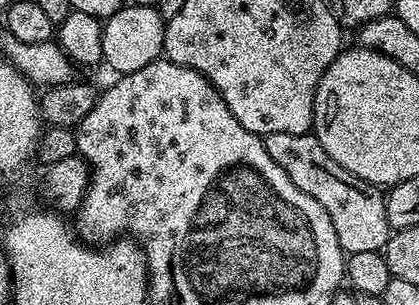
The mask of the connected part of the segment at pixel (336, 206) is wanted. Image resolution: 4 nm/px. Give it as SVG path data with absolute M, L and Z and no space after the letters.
M270 133L263 136L266 153L282 165L286 177L302 189L330 217L330 225L334 225L334 233L338 237L338 245L343 249L345 256L354 253L383 252L388 236L394 228L386 217L386 195L375 183L362 181L362 177L354 177L350 169L342 169L326 149L322 149L322 141L318 141L315 134L299 135L298 133Z

